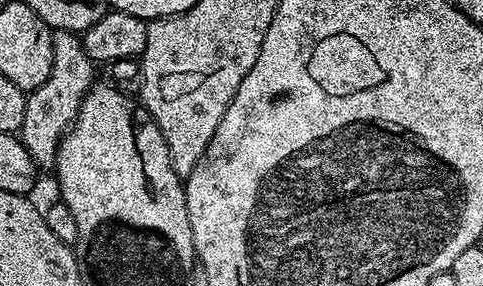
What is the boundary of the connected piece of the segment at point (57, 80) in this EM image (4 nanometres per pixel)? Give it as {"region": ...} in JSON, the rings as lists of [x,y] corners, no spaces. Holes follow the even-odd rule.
{"region":[[[55,29],[53,34],[54,62],[50,77],[44,79],[38,89],[29,90],[24,107],[24,123],[20,130],[24,147],[28,147],[28,155],[32,155],[32,159],[42,171],[53,170],[58,144],[70,132],[70,126],[78,117],[82,100],[96,81],[96,62],[86,54],[84,47],[78,49],[79,43],[82,42],[81,36],[63,29]],[[66,61],[70,61],[70,65],[66,65]]]}

